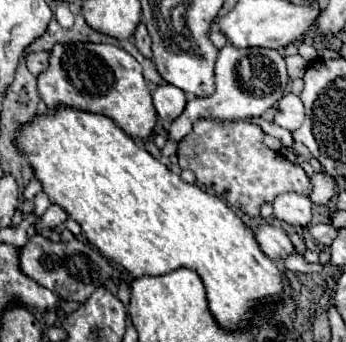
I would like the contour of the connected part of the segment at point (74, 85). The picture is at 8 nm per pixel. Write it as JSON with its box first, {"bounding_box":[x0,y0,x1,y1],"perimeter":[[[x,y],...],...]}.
{"bounding_box":[37,43,157,139],"perimeter":[[[57,43],[49,53],[47,69],[37,77],[37,91],[49,111],[57,107],[71,107],[87,113],[99,113],[113,119],[129,137],[147,139],[155,127],[157,113],[151,103],[149,87],[141,73],[143,73],[143,67],[123,47],[109,45],[109,43],[63,43],[63,45]]]}

